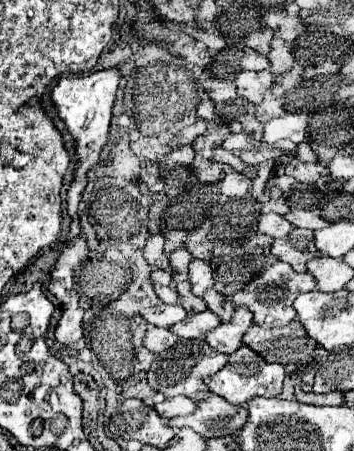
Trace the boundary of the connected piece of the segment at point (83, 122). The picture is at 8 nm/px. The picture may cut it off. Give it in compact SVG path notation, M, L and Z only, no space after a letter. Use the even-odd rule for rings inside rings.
M110 67L110 69L102 69L86 77L66 75L52 89L52 101L58 109L58 115L66 123L68 131L74 135L76 145L78 145L76 147L76 155L78 155L76 179L72 187L68 189L68 213L74 219L78 219L78 205L82 201L82 193L88 183L86 173L90 171L90 167L102 161L100 151L110 141L110 121L112 121L112 107L116 101L116 93L118 93L118 83L120 83L120 67Z

